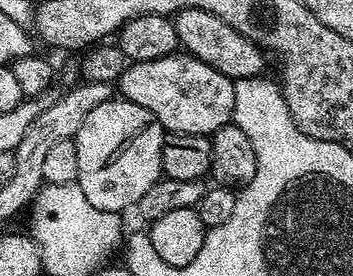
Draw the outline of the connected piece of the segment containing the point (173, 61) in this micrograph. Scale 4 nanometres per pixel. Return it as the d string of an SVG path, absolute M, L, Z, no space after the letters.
M178 51L163 59L130 63L121 76L119 93L124 100L147 107L169 133L209 137L232 122L235 111L233 83L234 78L223 75L223 71L215 71L215 67L203 63L203 59Z

